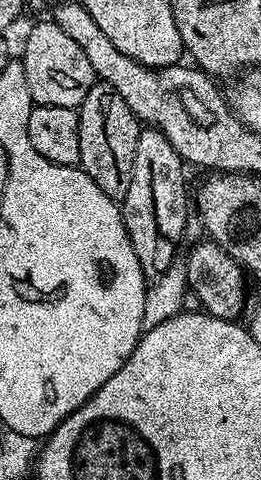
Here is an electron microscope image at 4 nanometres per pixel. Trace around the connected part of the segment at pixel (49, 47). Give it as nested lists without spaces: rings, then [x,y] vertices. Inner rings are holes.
[[[45,19],[40,21],[28,33],[28,38],[24,41],[24,54],[22,54],[24,70],[26,71],[26,83],[30,87],[30,95],[33,102],[38,105],[49,105],[50,107],[70,107],[76,109],[86,99],[92,85],[97,84],[98,78],[94,67],[90,67],[90,62],[86,59],[86,54],[82,52],[82,47],[62,31],[55,21]]]

